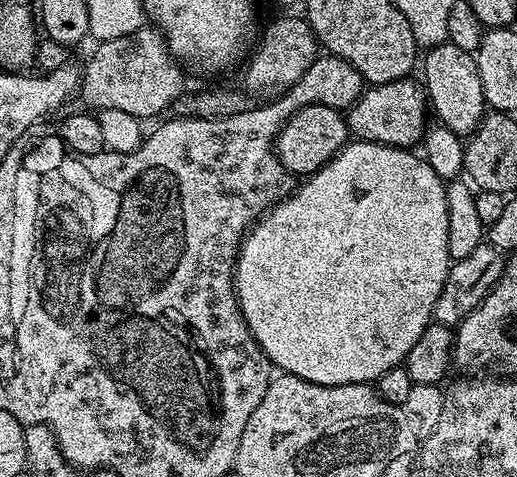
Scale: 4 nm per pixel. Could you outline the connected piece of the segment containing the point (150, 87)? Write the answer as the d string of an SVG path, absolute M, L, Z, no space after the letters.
M146 25L129 36L99 42L95 48L81 78L80 95L89 108L125 111L147 119L166 111L187 90L182 67L169 52L163 34L154 27Z

